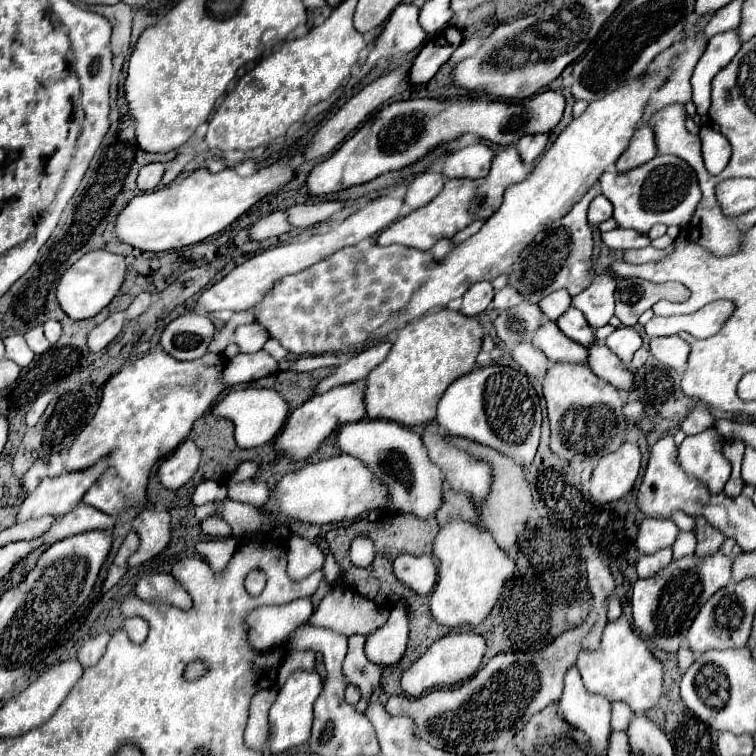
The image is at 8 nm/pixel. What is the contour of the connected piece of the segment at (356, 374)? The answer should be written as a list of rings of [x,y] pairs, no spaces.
[[[383,341],[379,345],[373,345],[373,347],[367,347],[363,349],[361,353],[349,357],[347,361],[343,361],[333,375],[329,375],[327,379],[323,379],[315,393],[325,393],[329,391],[331,387],[337,387],[337,385],[347,385],[347,383],[355,383],[355,381],[361,381],[365,379],[377,365],[381,365],[381,361],[385,361],[385,357],[389,355],[393,343],[391,341]]]

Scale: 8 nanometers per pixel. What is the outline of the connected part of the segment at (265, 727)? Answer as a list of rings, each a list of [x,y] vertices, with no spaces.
[[[261,689],[253,695],[249,705],[249,719],[245,727],[245,743],[251,749],[263,749],[267,735],[269,735],[269,723],[267,723],[267,711],[277,695],[277,689]]]

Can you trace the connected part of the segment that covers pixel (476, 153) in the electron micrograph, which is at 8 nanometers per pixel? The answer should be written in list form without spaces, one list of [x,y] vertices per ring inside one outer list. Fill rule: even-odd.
[[[483,143],[463,147],[443,161],[443,177],[447,179],[483,179],[491,169],[495,151]]]

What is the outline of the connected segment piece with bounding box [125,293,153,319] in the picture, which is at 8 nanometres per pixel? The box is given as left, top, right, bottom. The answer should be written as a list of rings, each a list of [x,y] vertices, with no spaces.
[[[139,293],[139,295],[133,299],[133,303],[129,305],[129,309],[125,311],[127,317],[129,317],[129,319],[139,317],[139,315],[151,305],[151,301],[153,301],[153,295],[151,295],[151,293]]]

